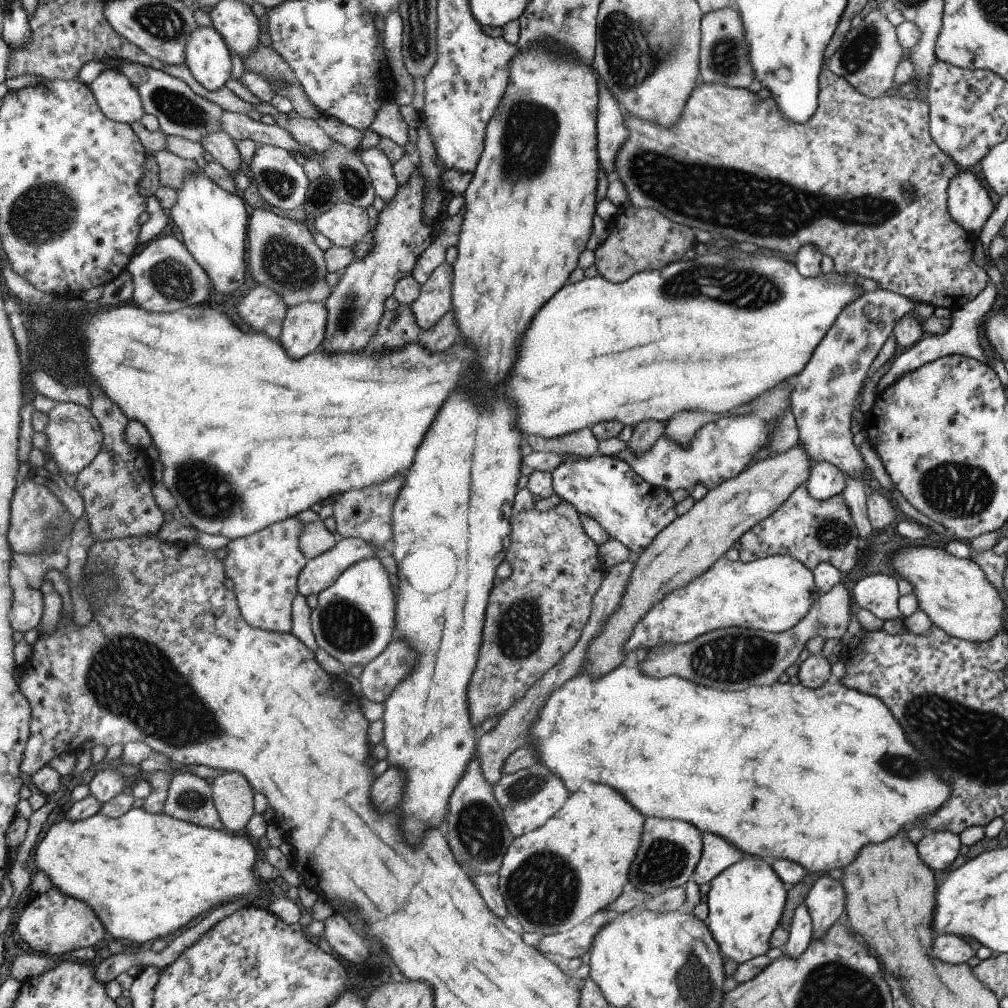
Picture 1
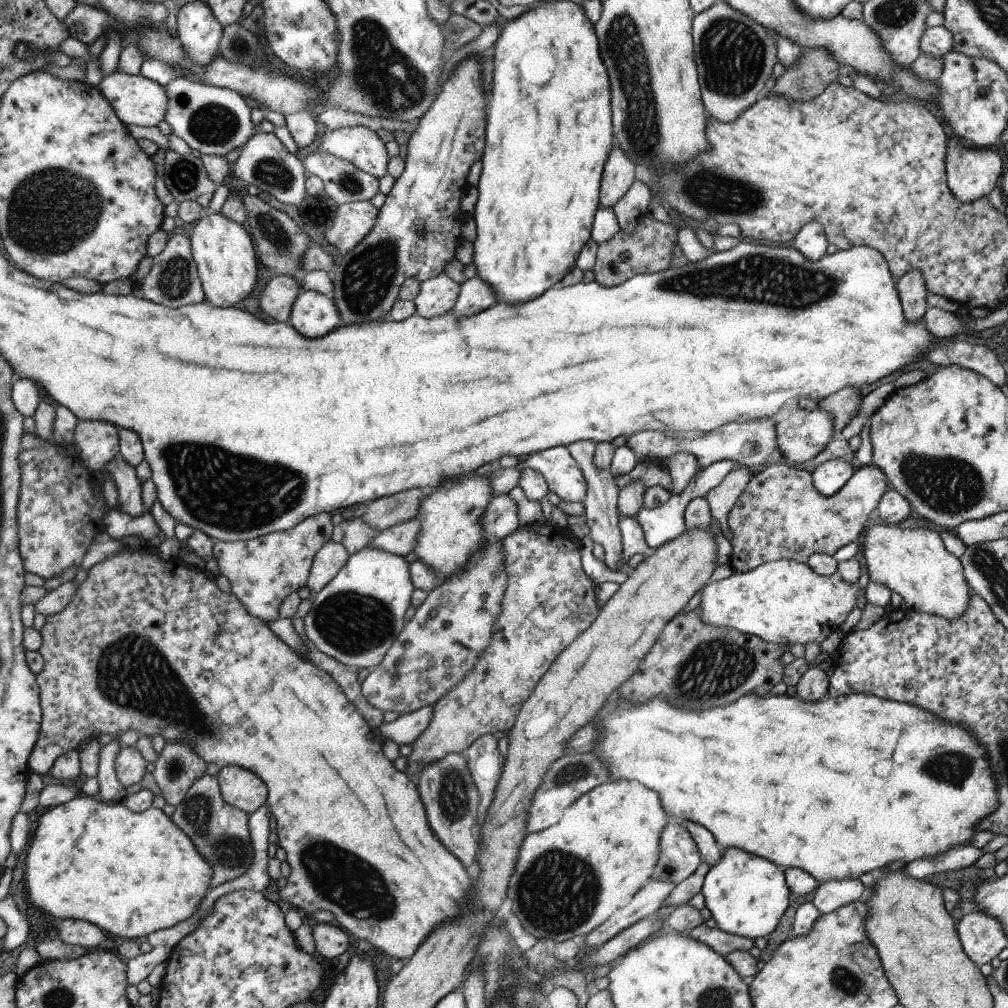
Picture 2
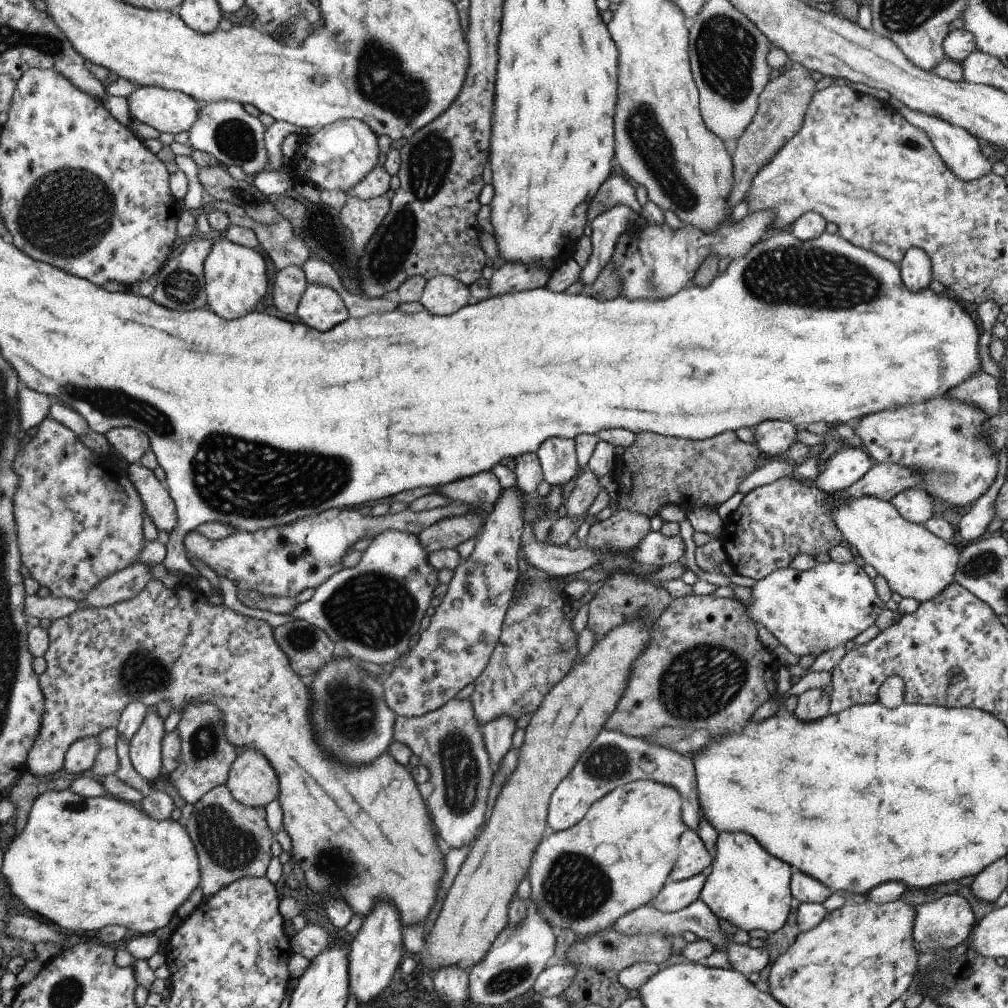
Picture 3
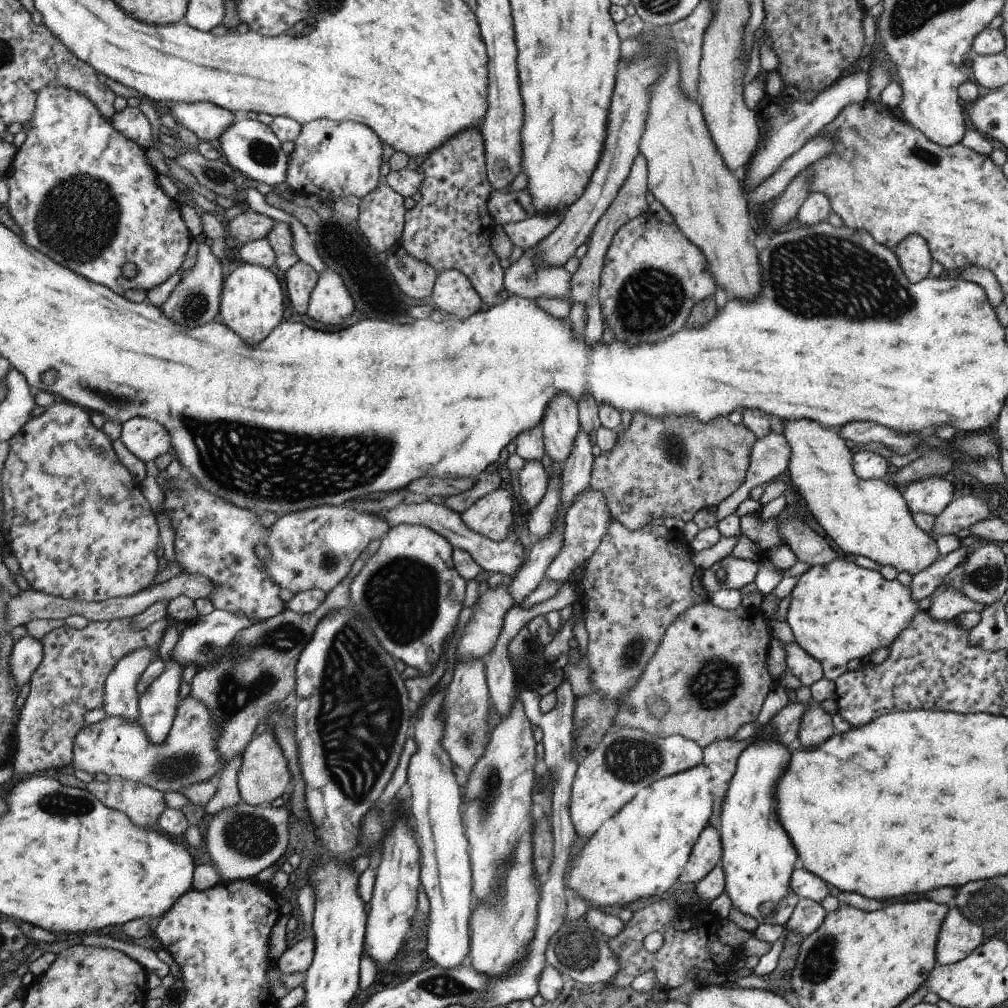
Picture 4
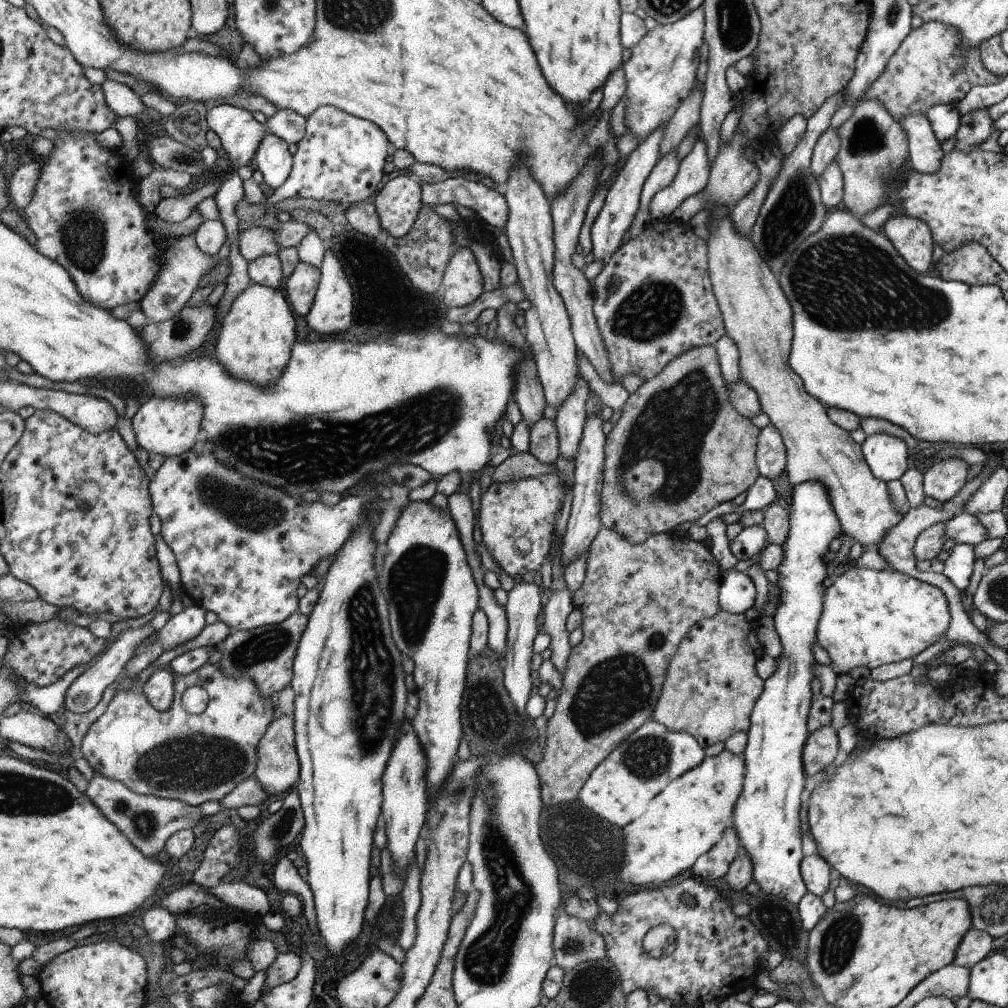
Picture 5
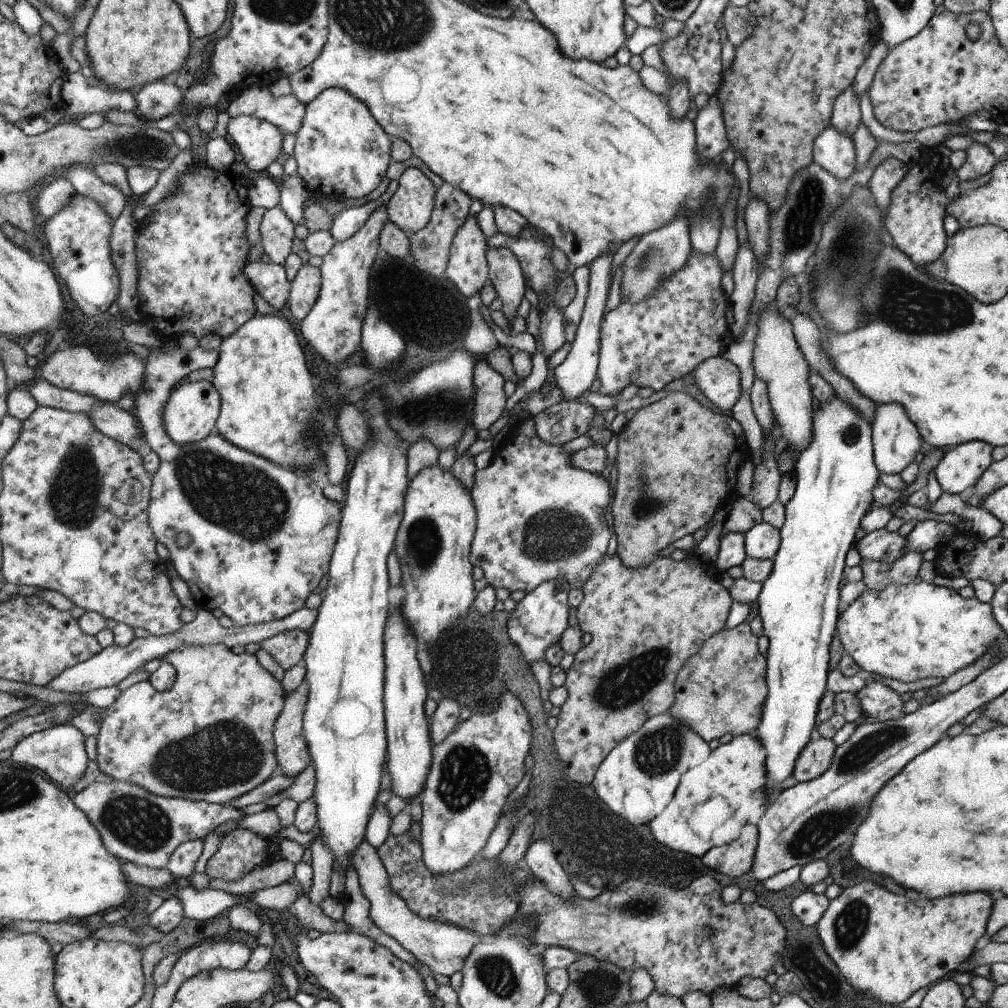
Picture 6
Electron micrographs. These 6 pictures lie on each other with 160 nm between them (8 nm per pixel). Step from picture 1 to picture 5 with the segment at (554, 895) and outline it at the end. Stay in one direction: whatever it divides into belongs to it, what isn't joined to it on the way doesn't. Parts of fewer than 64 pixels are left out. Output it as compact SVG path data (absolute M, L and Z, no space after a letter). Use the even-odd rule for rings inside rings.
M724 749L719 755L706 755L700 766L694 766L667 784L660 794L650 800L642 818L634 820L632 824L628 824L628 828L624 828L626 862L620 872L620 880L656 889L658 884L692 868L696 859L718 844L728 828L732 827L732 812L734 812L734 804L738 802L742 786L744 786L744 772L746 772L744 760Z

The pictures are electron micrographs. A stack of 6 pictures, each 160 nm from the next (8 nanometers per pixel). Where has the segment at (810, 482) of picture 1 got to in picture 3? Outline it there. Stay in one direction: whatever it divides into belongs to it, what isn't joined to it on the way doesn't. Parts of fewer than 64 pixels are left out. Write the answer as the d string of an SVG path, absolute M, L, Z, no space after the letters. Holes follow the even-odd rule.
M844 446L829 457L824 457L815 485L824 493L833 495L852 487L873 464L866 450Z

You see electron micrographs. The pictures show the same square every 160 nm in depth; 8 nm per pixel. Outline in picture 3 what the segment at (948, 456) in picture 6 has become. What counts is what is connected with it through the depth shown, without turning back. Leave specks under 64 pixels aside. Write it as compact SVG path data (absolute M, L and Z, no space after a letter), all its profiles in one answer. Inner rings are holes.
M910 488L898 492L890 504L898 510L900 516L912 523L926 523L934 515L934 503L930 494L919 488Z

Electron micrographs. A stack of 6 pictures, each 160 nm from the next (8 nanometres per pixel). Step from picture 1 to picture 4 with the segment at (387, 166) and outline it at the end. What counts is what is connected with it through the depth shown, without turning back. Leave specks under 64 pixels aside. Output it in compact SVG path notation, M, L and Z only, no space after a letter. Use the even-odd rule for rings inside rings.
M313 120L301 125L295 149L289 154L286 184L296 194L317 194L323 202L370 195L380 182L382 142L368 125L356 121Z

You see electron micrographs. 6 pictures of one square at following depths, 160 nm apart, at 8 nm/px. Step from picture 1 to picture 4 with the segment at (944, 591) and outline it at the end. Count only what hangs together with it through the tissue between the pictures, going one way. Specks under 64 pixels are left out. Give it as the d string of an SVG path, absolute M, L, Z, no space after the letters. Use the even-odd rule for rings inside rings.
M806 419L784 421L783 435L791 448L791 457L787 468L787 475L793 485L806 500L810 512L824 528L832 540L846 554L852 556L866 556L869 560L881 565L895 566L900 572L911 572L913 576L932 566L940 551L937 542L924 532L912 518L912 512L905 501L904 495L896 485L884 482L883 479L863 479L853 469L853 454L847 441L838 433L822 426L818 421Z

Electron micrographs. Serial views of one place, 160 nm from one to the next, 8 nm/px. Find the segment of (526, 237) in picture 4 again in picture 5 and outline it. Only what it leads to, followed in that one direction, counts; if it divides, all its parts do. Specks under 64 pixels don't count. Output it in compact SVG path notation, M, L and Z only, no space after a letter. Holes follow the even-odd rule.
M450 177L437 184L426 184L421 182L423 186L423 202L429 205L439 204L458 204L458 206L466 206L475 211L485 223L490 223L496 228L505 227L509 217L509 206L507 205L506 197L503 193L496 191L493 188L488 188L482 183L469 181L462 177Z

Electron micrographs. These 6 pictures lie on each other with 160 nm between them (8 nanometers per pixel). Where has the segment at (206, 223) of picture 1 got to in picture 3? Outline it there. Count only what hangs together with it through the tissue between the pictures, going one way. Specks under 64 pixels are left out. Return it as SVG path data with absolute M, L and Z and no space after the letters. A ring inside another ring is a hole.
M226 238L212 241L212 250L204 260L204 280L210 310L218 316L224 316L226 320L242 318L254 312L258 302L268 292L268 274L264 258L254 248L234 244Z

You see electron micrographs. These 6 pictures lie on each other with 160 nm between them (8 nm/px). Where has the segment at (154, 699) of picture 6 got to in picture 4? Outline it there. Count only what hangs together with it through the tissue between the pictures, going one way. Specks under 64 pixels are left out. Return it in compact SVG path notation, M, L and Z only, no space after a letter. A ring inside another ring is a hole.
M189 694L179 701L178 714L175 716L168 734L160 744L149 741L144 727L138 722L138 718L128 720L118 715L106 714L103 720L90 726L84 726L83 730L75 736L72 765L78 771L84 772L85 777L91 777L96 772L104 772L110 777L118 777L125 781L152 787L162 794L182 793L194 787L195 784L215 781L219 778L227 765L227 762L221 757L221 752L218 749L215 750L222 736L223 730L220 727L215 727L215 720L208 705Z

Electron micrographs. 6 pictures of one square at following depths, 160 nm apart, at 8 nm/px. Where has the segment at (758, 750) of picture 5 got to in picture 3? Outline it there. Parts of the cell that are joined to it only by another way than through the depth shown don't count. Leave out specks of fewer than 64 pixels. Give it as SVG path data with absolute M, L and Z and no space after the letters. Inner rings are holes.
M720 832L716 842L716 855L711 863L712 872L707 876L702 892L701 901L716 914L718 919L724 919L738 929L752 932L764 930L770 934L777 932L786 924L792 908L793 896L791 894L790 866L772 854L768 854L754 836L744 832Z

